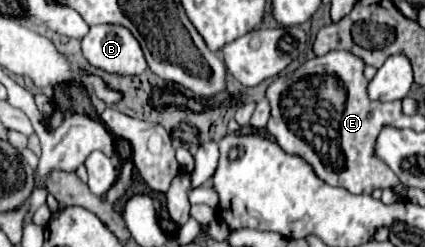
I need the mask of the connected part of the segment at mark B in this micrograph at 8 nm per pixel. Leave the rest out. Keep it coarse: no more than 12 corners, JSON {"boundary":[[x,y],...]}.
{"boundary":[[91,26],[87,62],[119,76],[147,70],[139,42],[123,26]]}

